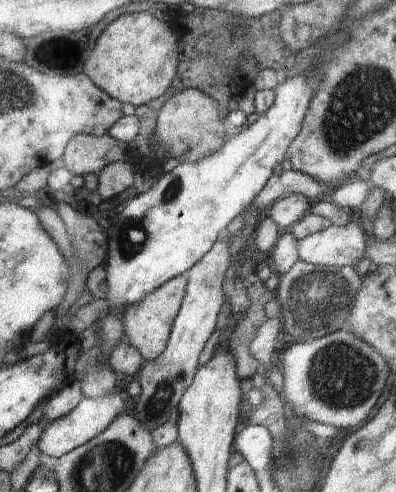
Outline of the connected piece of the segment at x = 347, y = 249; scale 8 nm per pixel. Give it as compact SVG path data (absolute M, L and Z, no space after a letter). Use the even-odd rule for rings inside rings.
M354 215L345 226L329 225L321 232L298 239L300 260L315 266L356 268L367 248L367 232Z

